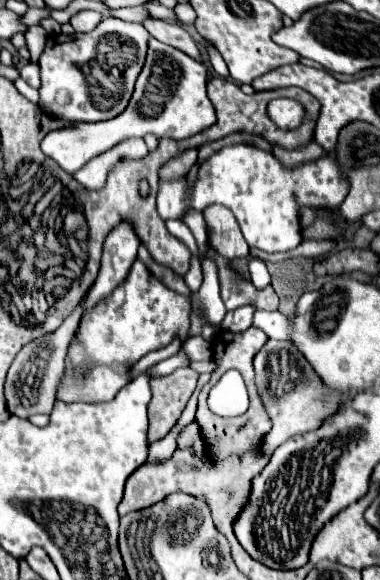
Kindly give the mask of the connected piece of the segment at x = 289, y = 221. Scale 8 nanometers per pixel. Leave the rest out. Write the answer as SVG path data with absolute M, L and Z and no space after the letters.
M230 145L220 153L212 155L198 169L198 181L194 193L188 193L186 179L180 181L160 181L158 191L158 213L162 219L180 219L188 205L198 211L204 211L208 205L224 205L228 207L250 247L258 247L262 251L288 251L302 243L302 233L298 233L298 205L313 207L338 207L349 191L346 175L335 178L336 161L326 157L318 159L312 165L302 165L294 171L280 165L270 153L250 145Z

